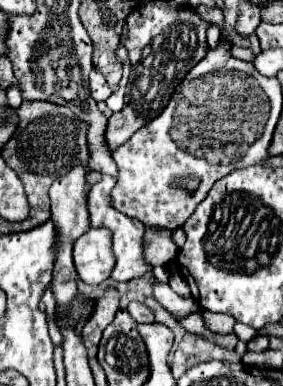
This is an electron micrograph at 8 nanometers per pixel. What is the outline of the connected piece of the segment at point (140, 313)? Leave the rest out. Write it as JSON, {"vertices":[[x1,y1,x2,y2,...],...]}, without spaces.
{"vertices":[[131,301,127,305,127,311,129,315,137,321,137,323,151,323,155,317,153,317,153,311,145,305,145,303,139,303,139,301]]}

